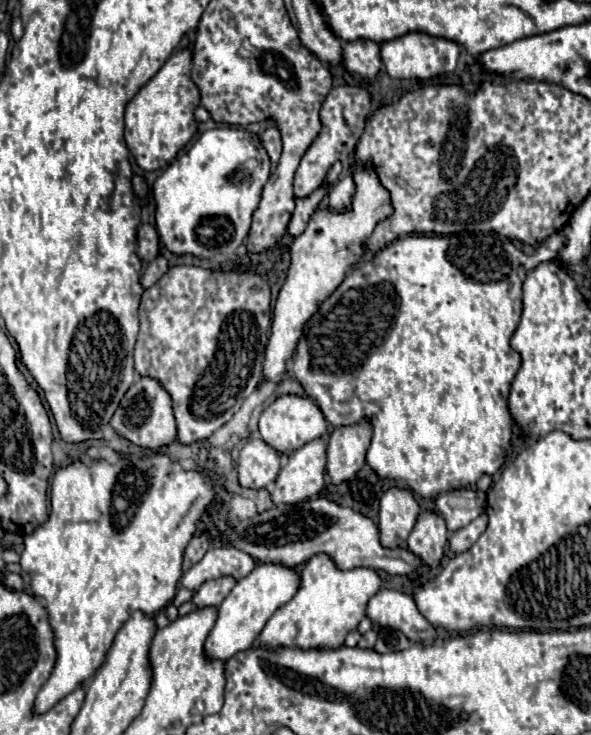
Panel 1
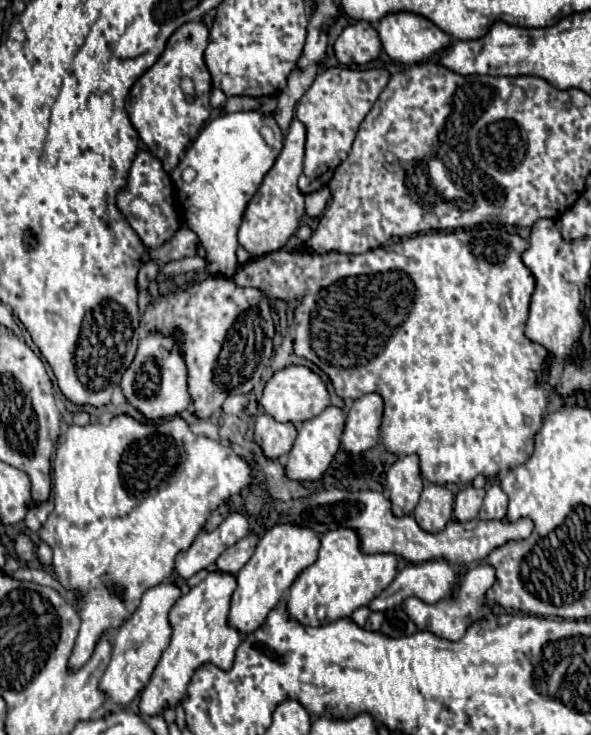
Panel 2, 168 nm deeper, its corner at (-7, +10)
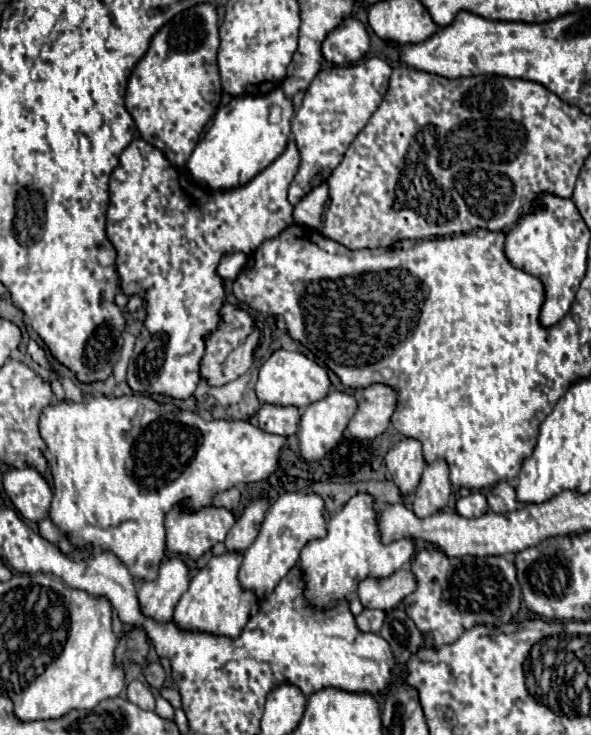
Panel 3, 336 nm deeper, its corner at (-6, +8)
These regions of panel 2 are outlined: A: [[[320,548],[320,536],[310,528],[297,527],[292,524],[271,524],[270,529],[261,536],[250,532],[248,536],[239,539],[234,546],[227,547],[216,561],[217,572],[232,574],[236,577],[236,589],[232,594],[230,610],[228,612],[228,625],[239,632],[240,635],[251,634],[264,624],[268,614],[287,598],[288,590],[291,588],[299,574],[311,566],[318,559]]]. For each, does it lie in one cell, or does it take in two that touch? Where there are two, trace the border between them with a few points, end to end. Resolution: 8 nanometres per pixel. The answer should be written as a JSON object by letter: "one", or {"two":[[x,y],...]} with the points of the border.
{"A":{"two":[[259,536],[254,551],[236,576]]}}

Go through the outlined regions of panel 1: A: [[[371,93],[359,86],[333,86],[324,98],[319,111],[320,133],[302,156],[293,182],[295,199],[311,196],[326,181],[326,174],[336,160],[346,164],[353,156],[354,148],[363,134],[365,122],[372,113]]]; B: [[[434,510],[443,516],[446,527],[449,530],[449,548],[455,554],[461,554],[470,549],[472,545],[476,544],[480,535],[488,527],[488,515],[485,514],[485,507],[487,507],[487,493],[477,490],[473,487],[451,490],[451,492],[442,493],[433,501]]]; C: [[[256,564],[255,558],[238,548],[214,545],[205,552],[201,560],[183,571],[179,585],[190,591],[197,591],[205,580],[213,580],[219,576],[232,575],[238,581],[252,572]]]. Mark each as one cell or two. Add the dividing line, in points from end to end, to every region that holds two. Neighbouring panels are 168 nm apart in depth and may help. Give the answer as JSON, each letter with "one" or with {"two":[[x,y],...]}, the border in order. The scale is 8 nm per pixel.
{"A":"one","B":{"two":[[484,513],[480,513],[467,524],[450,534]]},"C":"one"}

